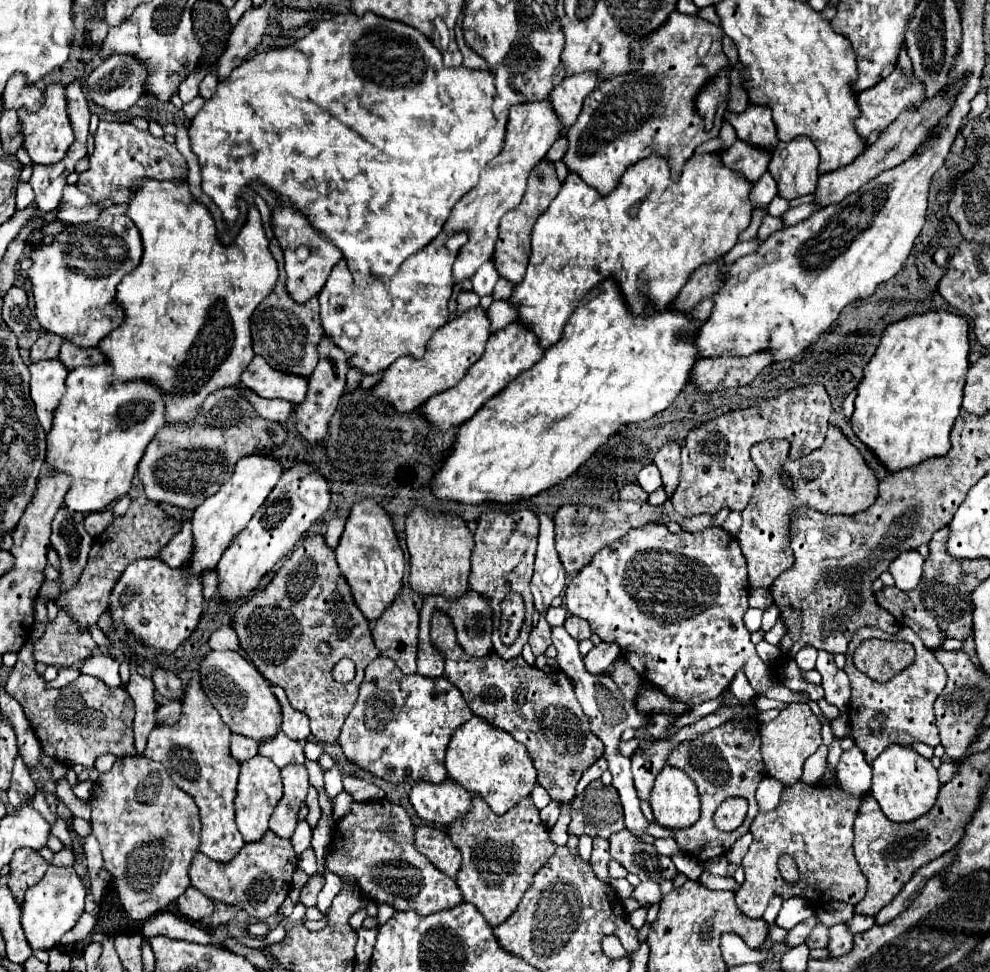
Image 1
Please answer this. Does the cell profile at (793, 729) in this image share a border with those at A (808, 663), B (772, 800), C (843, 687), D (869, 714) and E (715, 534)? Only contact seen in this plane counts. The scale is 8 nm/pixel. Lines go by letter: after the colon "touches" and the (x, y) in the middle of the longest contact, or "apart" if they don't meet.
A: apart
B: touches (775, 778)
C: apart
D: apart
E: touches (798, 703)

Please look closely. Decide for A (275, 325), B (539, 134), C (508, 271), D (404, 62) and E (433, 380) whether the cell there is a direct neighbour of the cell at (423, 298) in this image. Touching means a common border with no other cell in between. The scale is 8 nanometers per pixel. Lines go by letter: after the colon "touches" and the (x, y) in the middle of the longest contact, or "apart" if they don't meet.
A: touches (319, 316)
B: touches (458, 250)
C: apart
D: touches (403, 262)
E: touches (425, 349)

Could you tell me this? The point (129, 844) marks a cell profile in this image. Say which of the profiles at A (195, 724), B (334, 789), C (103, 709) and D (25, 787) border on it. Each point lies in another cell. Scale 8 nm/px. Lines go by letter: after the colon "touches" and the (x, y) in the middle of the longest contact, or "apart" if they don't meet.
A: touches (184, 792)
B: apart
C: touches (126, 756)
D: apart

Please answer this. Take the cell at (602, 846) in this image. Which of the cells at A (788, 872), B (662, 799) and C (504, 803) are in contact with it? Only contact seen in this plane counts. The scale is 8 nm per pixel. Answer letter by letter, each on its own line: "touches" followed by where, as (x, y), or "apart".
A: apart
B: apart
C: apart

